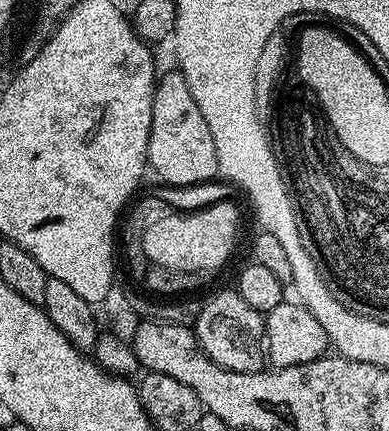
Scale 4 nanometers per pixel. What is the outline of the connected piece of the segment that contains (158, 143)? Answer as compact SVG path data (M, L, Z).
M175 68L155 84L147 161L150 169L155 169L158 181L168 186L197 186L219 174L213 132L209 132L209 124L205 124L205 116L201 116L201 108L197 108L197 100L193 100L185 76Z

